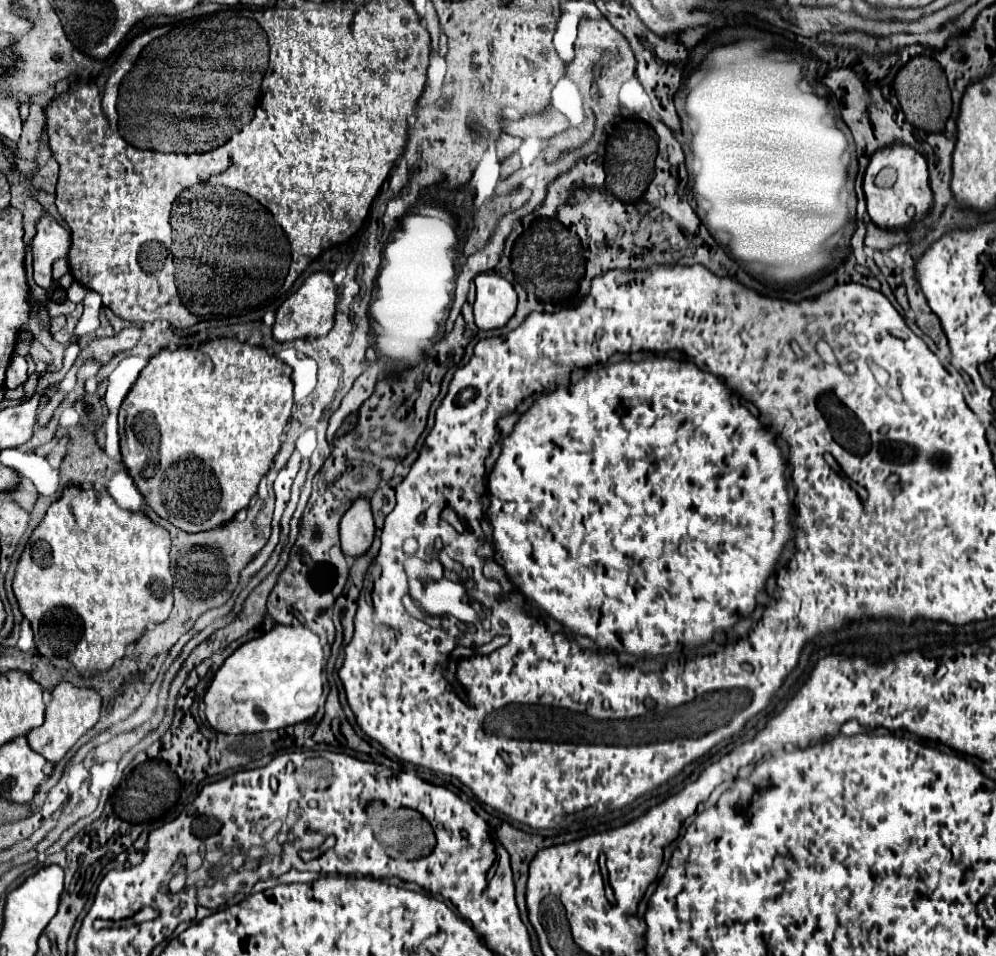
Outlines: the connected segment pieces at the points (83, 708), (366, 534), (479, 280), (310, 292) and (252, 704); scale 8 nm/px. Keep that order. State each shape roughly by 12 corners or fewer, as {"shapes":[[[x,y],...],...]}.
{"shapes":[[[58,683],[28,743],[56,763],[98,723],[92,687]],[[358,497],[340,521],[342,551],[366,553],[374,529],[370,501]],[[500,275],[474,279],[478,329],[498,329],[516,311],[516,291]],[[312,273],[276,311],[274,339],[332,329],[336,285]],[[276,623],[216,671],[206,717],[222,733],[310,719],[316,633]]]}

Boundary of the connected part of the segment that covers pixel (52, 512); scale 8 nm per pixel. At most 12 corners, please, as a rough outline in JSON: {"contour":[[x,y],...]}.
{"contour":[[48,507],[12,589],[42,657],[106,671],[172,611],[170,535]]}

